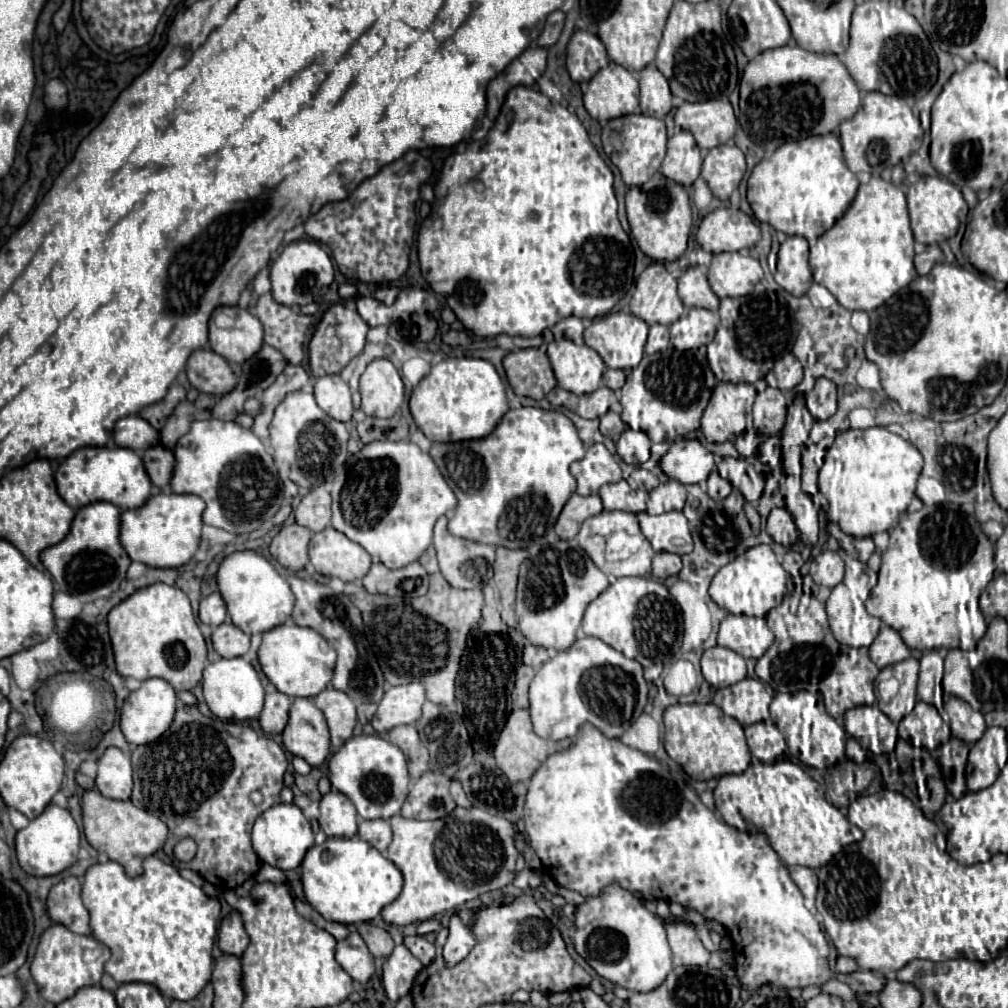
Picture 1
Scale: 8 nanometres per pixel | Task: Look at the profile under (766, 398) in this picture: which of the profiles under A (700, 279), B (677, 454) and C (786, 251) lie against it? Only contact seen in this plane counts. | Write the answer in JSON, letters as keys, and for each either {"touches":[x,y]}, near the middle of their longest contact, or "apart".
{"A":"apart","B":"apart","C":"apart"}

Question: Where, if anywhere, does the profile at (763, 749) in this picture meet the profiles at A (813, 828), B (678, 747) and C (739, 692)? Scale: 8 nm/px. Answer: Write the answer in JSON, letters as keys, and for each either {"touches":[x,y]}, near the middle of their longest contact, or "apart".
{"A":{"touches":[766,762]},"B":{"touches":[747,742]},"C":{"touches":[757,722]}}

